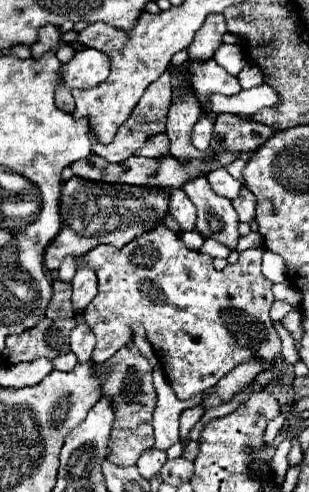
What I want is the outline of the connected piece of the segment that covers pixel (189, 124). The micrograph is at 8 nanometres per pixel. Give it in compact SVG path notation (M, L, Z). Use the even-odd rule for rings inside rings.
M187 90L187 94L181 96L179 102L171 104L169 116L167 116L167 130L165 130L165 134L169 136L169 142L171 142L169 154L179 160L211 162L213 160L211 152L201 152L197 148L193 148L193 144L191 144L193 124L203 114L197 104L199 102L191 90Z

